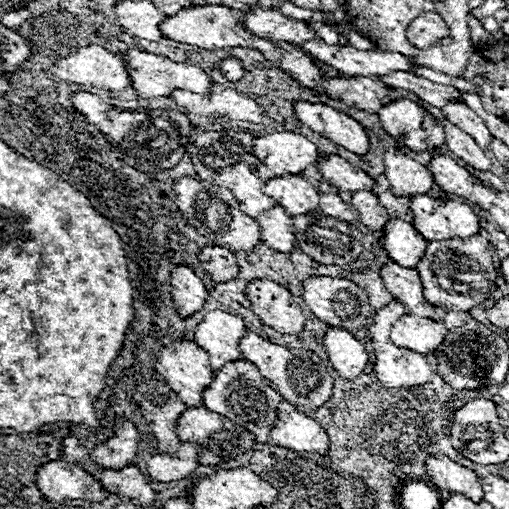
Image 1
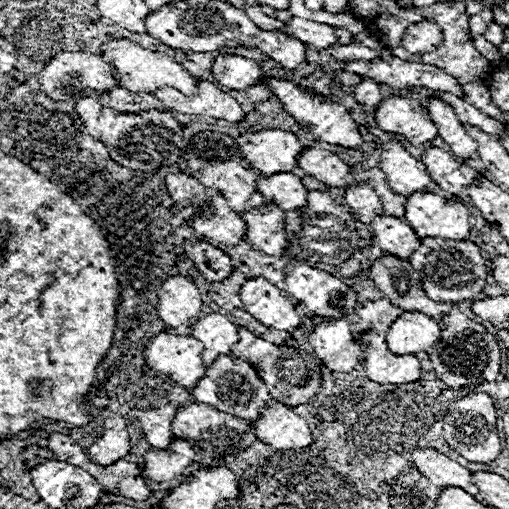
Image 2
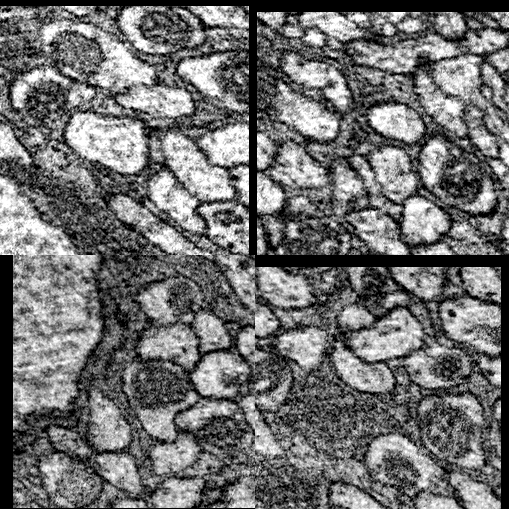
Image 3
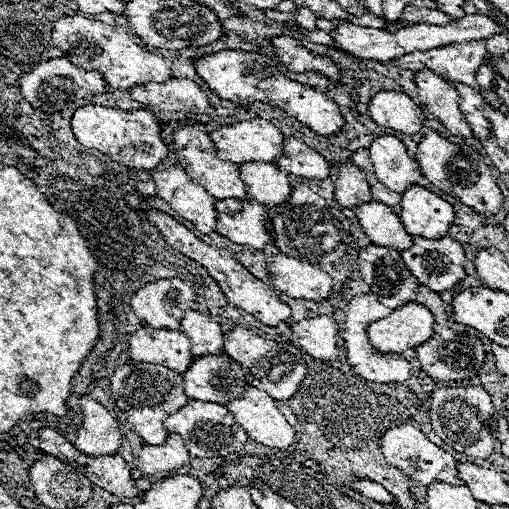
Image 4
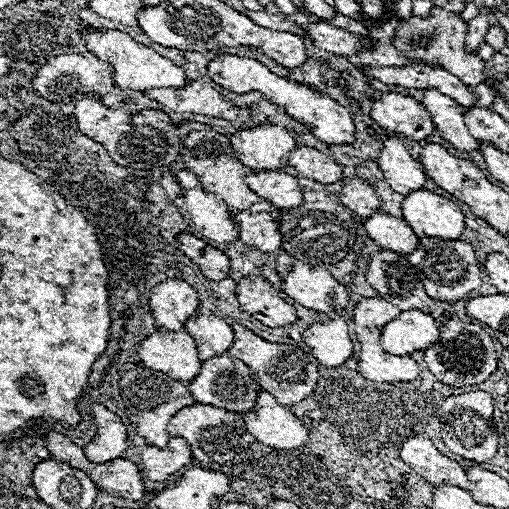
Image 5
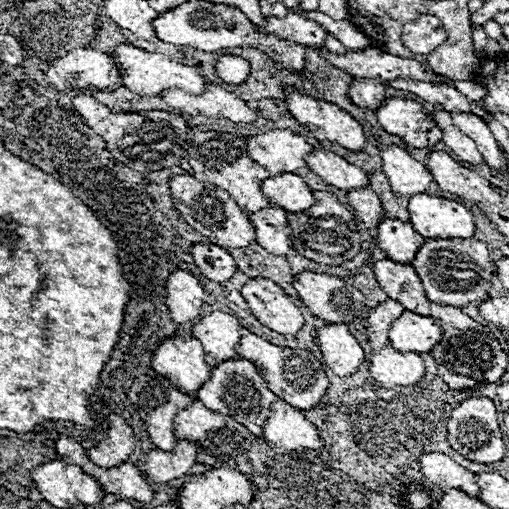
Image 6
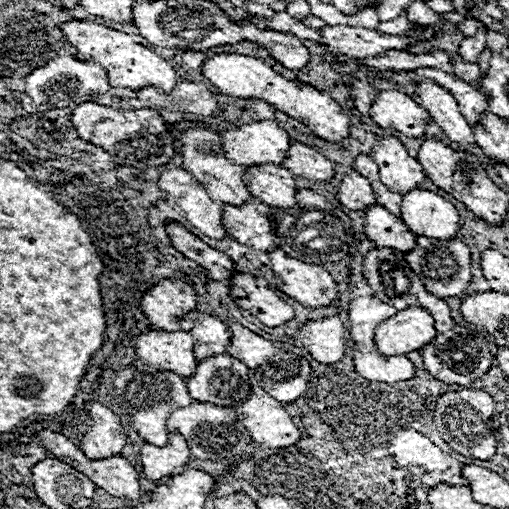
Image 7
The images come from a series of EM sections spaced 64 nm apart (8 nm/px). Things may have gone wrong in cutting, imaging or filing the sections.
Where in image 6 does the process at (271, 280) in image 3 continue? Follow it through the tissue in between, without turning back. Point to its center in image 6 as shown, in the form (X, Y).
(329, 299)

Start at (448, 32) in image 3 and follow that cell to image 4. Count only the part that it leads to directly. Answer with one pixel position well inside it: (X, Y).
(448, 3)

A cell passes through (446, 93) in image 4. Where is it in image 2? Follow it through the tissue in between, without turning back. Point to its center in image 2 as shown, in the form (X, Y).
(449, 125)

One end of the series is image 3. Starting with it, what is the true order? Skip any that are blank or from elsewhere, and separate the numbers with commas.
3, 4, 7, 5, 2, 6, 1

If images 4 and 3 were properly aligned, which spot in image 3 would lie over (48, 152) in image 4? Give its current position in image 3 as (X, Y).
(42, 158)

